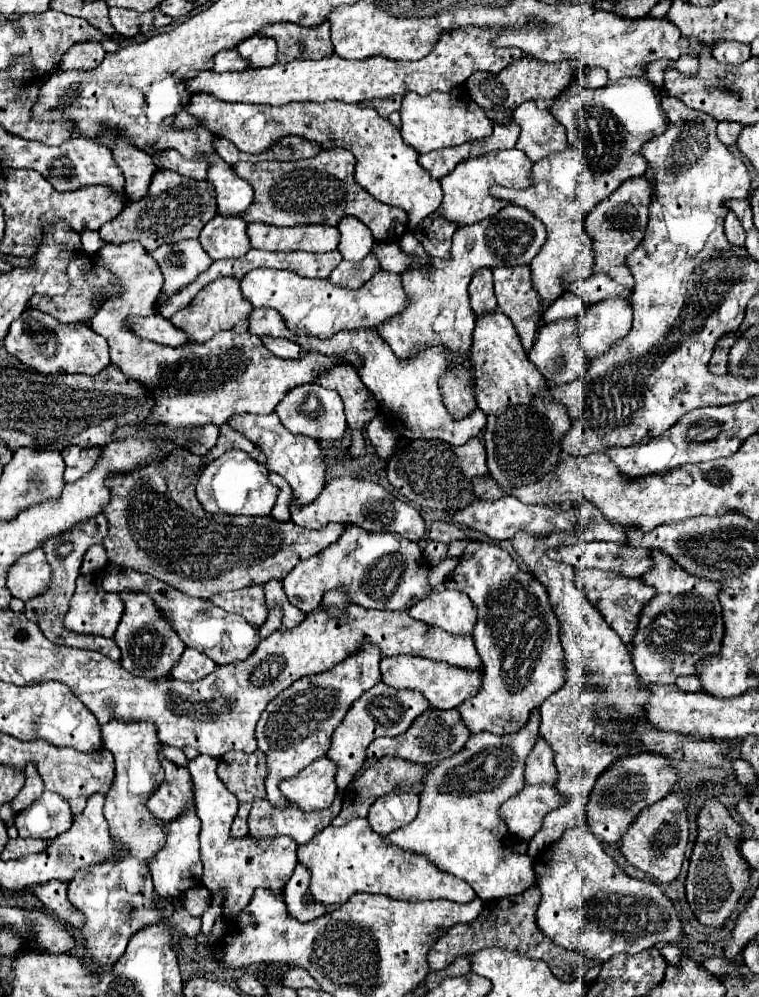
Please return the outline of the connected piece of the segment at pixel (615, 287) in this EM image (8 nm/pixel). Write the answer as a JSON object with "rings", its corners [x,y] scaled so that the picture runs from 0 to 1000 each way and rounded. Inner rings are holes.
{"rings":[[[783,274],[775,280],[759,282],[751,286],[751,292],[759,294],[764,298],[764,302],[769,302],[769,306],[783,306],[801,298],[830,298],[830,294],[833,294],[830,290],[806,282],[798,274]]]}

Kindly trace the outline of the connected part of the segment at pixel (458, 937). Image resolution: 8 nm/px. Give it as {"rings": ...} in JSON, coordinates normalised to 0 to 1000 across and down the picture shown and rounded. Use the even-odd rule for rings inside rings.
{"rings":[[[704,888],[698,892],[693,892],[688,898],[677,898],[669,904],[640,904],[638,912],[632,916],[632,920],[627,920],[619,926],[603,926],[598,928],[585,940],[580,940],[572,950],[564,956],[564,968],[567,974],[577,974],[577,972],[588,972],[601,960],[614,958],[622,960],[635,952],[643,950],[661,950],[667,954],[682,956],[682,958],[693,958],[701,962],[714,962],[725,974],[738,982],[738,984],[759,984],[759,982],[769,982],[772,974],[785,966],[772,962],[769,958],[759,956],[759,954],[748,954],[735,950],[733,946],[727,946],[719,938],[714,938],[714,934],[706,928],[704,922],[704,914],[709,912],[711,906],[711,892]]]}

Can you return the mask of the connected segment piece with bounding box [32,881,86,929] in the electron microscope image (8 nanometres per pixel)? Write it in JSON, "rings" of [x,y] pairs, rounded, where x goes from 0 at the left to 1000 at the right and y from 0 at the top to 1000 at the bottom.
{"rings":[[[63,884],[58,888],[45,888],[42,896],[58,906],[58,910],[82,922],[84,926],[95,926],[95,930],[108,932],[113,926],[113,920],[90,904],[87,898],[87,886],[84,884]]]}

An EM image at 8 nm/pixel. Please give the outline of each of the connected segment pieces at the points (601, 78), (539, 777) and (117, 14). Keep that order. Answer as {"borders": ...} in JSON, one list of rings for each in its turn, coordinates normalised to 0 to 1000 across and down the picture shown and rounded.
{"borders":[[[[779,67],[768,70],[769,85],[775,87],[794,87],[801,82],[798,71],[791,67]]],[[[711,739],[693,761],[693,785],[733,787],[733,783],[735,783],[735,775],[730,771],[730,755],[725,747],[719,747],[719,743],[714,743]]],[[[145,7],[145,19],[153,31],[169,39],[179,37],[182,33],[192,33],[198,29],[216,27],[216,13],[208,9],[182,13],[177,9],[161,9],[161,7]]]]}

